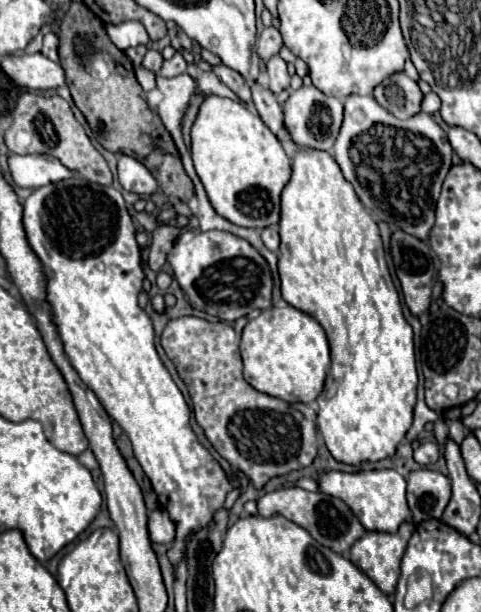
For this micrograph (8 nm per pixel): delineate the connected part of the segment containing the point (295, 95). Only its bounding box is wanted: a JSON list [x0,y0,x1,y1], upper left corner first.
[285,86,343,152]

